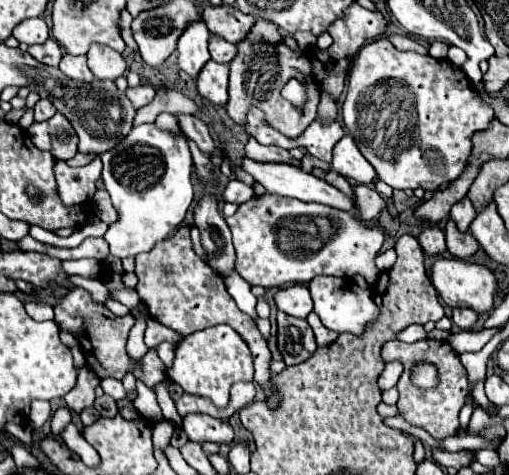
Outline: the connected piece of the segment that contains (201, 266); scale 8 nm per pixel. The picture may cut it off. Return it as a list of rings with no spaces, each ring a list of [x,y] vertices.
[[[187,228],[177,230],[173,236],[157,242],[151,252],[139,254],[135,258],[135,262],[137,262],[135,274],[139,278],[137,292],[153,320],[161,322],[163,326],[171,328],[173,332],[177,332],[181,336],[193,334],[197,330],[203,330],[203,328],[209,328],[215,324],[229,324],[231,328],[235,328],[241,334],[241,338],[247,342],[247,346],[253,352],[253,358],[255,358],[255,382],[265,390],[269,408],[275,410],[281,404],[281,396],[277,396],[277,388],[271,382],[273,380],[273,374],[269,370],[271,352],[267,348],[267,340],[257,330],[253,318],[243,314],[237,308],[235,300],[225,290],[221,276],[193,252],[189,230]]]

